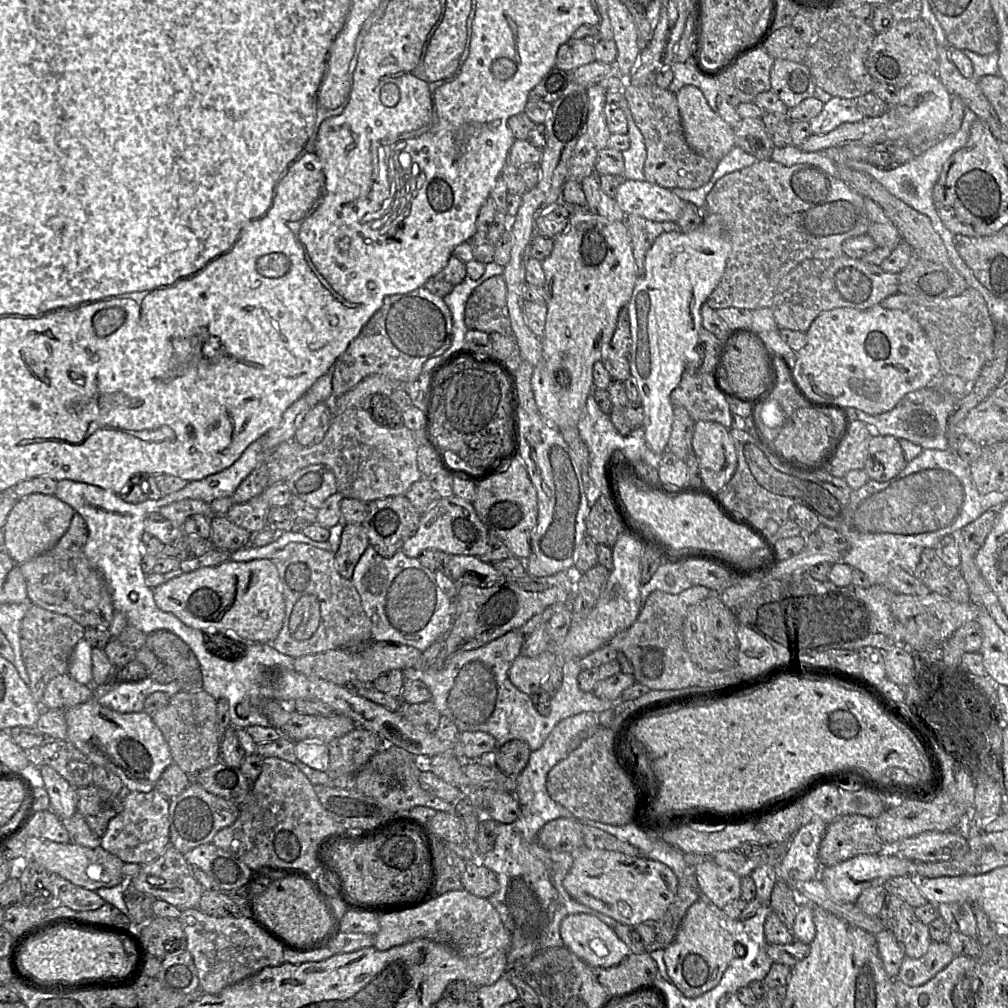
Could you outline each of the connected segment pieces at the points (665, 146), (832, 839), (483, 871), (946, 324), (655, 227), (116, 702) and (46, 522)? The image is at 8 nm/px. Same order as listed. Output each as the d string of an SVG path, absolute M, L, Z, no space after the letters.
M626 80L623 92L633 120L644 138L647 153L644 164L645 180L670 190L674 188L693 190L706 185L719 162L697 154L687 144L676 95L655 83L632 85L626 83Z
M845 815L834 819L824 832L818 859L822 867L830 867L863 854L880 854L887 849L876 831L876 821L861 815Z
M479 860L467 862L467 867L462 876L462 887L474 896L488 899L499 888L497 875L480 863Z
M969 287L960 295L944 299L926 299L896 293L878 305L885 309L901 310L918 321L936 351L942 373L957 375L972 384L992 358L995 323L983 297L973 288Z
M626 215L625 222L631 239L637 269L637 280L645 273L645 256L655 239L670 232L680 232L676 222L653 222L637 215Z
M148 677L140 681L121 681L114 689L96 700L120 713L141 712L147 696L157 691L172 696L181 691L181 686L176 681L160 684Z
M34 493L18 499L3 528L6 553L21 564L49 551L65 534L74 514L75 510L55 495Z

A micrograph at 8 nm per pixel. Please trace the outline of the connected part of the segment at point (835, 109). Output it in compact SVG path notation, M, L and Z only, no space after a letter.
M832 97L809 124L813 135L825 135L842 124L857 123L864 118L855 100Z

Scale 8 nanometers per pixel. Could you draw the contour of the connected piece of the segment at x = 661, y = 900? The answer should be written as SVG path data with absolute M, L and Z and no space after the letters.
M585 847L570 853L573 854L573 864L562 881L565 891L577 902L621 924L637 926L659 919L675 899L678 878L662 862Z

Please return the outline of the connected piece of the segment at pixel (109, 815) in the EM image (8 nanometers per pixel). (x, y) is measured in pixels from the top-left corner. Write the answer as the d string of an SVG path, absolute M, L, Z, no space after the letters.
M95 785L76 788L77 811L90 829L101 837L109 821L123 810L124 795Z

